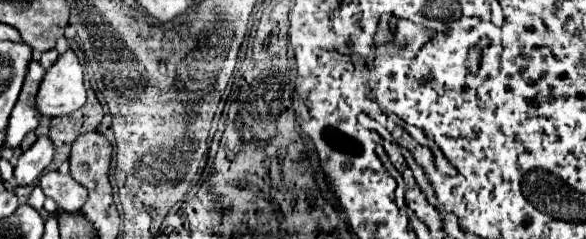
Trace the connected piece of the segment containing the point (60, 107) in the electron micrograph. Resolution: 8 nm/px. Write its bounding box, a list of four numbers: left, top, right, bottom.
[36,49,86,117]

